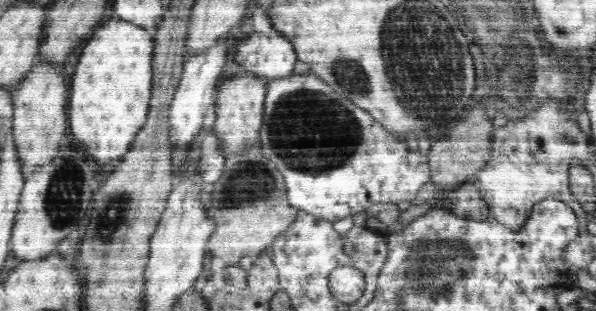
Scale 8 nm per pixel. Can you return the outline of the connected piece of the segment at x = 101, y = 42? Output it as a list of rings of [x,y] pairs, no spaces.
[[[105,20],[101,28],[91,36],[75,66],[72,87],[69,88],[69,131],[77,143],[85,144],[85,151],[95,156],[97,162],[109,162],[129,152],[136,134],[148,119],[152,96],[153,52],[156,49],[154,34],[141,25],[126,20]]]

